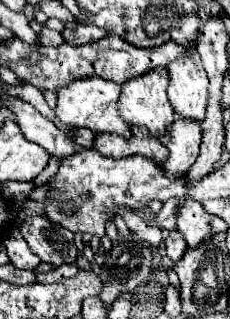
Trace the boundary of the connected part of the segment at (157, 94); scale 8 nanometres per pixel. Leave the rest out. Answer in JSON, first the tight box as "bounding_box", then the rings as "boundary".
{"bounding_box":[119,66,175,138],"boundary":[[[161,66],[155,70],[149,70],[149,74],[141,74],[137,78],[127,80],[121,86],[123,90],[119,98],[119,116],[129,124],[147,126],[155,138],[163,136],[167,126],[175,120],[175,110],[167,98],[167,84],[169,84],[169,76],[167,76],[167,70]]]}

